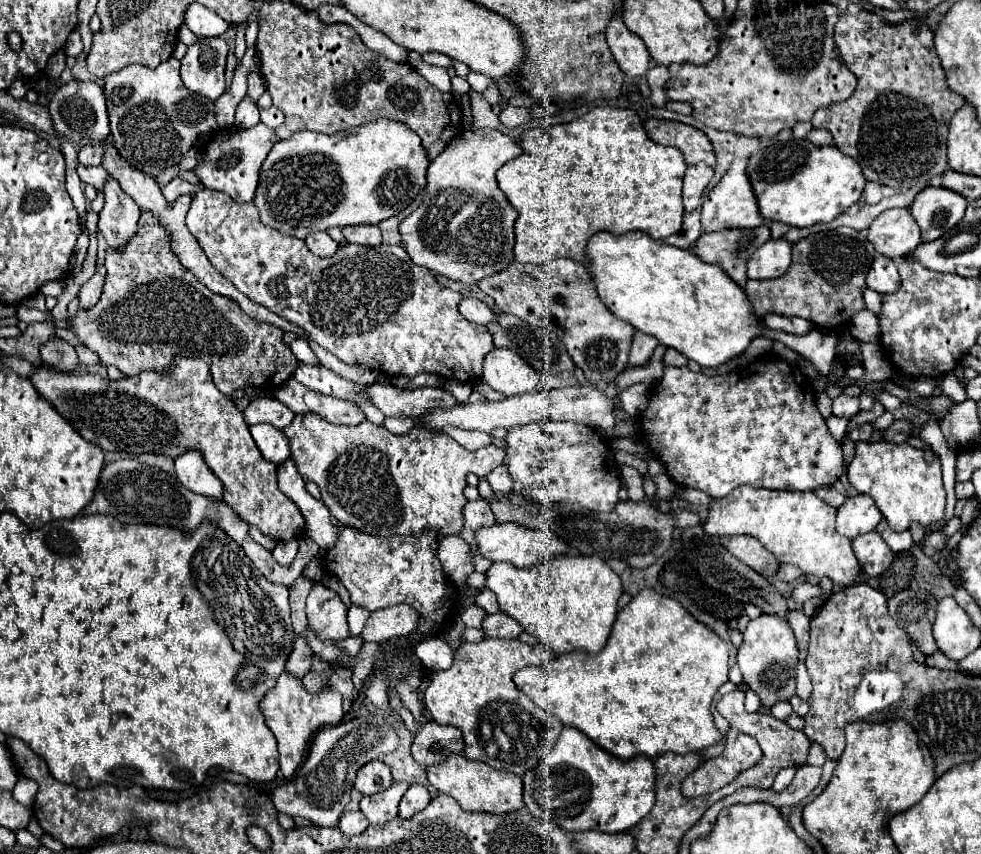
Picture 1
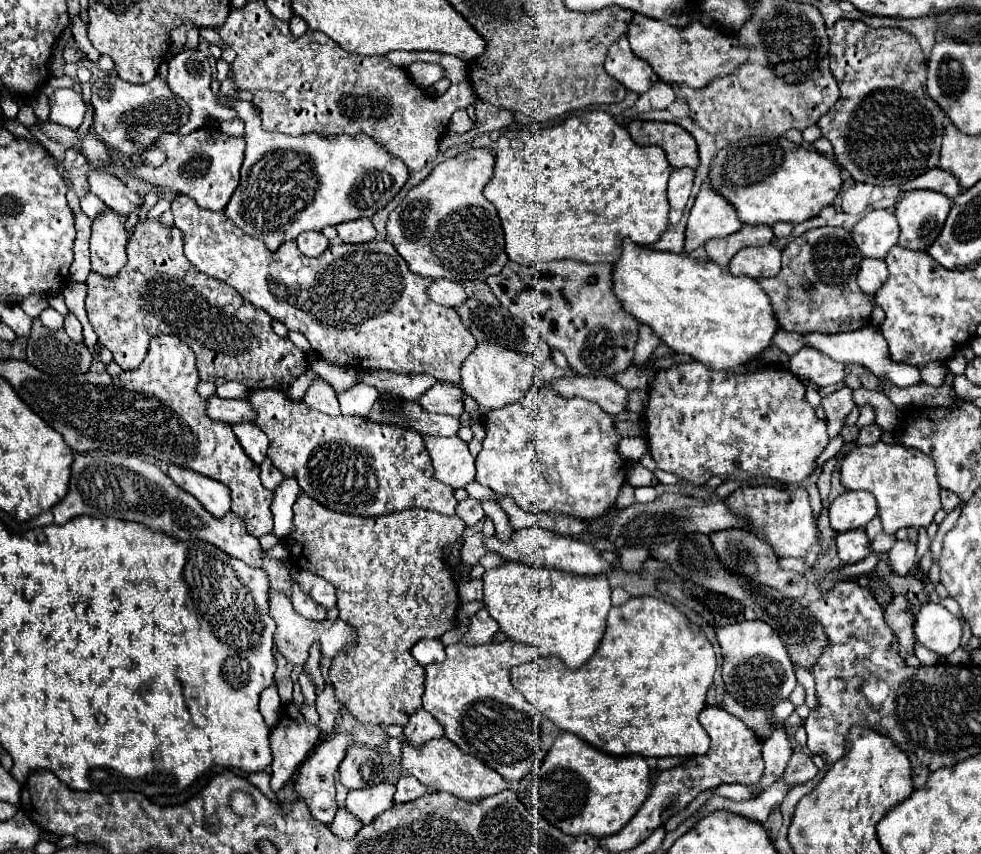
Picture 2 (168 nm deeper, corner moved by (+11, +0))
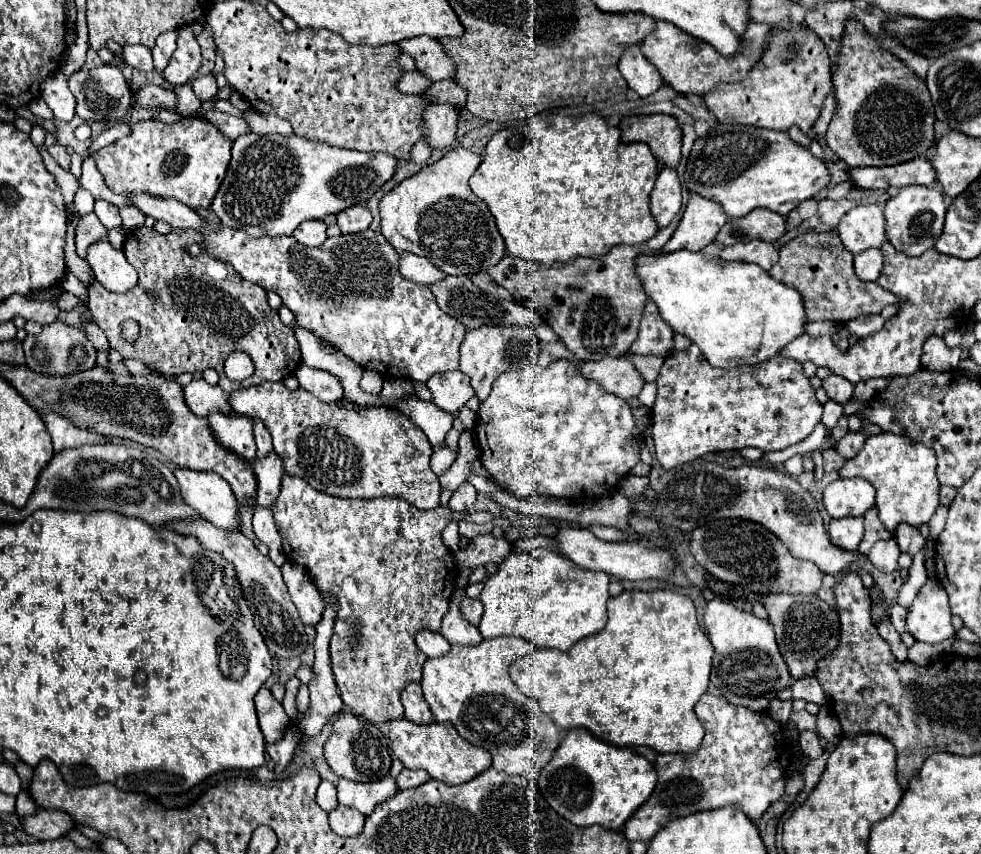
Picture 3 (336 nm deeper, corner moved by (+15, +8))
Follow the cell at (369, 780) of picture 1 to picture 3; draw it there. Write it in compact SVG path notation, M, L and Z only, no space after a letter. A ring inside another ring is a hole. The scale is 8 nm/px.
M340 711L332 725L332 735L324 743L324 759L332 767L338 777L346 777L350 781L378 781L388 775L392 765L392 753L388 743L382 737L382 731L376 725L364 723L350 711Z

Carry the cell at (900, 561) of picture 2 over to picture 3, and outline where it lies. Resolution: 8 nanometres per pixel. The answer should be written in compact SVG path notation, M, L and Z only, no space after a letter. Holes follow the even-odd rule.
M888 539L888 541L878 541L874 543L874 547L870 549L868 553L868 559L884 573L892 573L898 569L898 555L900 555L900 549L896 547L896 541L894 539Z

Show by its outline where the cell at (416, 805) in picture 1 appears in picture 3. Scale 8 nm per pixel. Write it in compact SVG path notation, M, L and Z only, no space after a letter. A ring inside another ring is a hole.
M402 769L396 783L398 783L398 789L412 789L412 787L426 783L428 779L430 775L424 769Z

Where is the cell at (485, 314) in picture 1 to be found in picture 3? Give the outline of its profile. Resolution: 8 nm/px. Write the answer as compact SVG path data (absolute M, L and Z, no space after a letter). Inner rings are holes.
M402 251L398 255L400 255L398 271L400 271L400 275L404 275L404 279L410 279L410 281L422 283L422 285L444 279L444 273L438 267L434 267L428 259L424 259L422 255L414 255L408 251Z

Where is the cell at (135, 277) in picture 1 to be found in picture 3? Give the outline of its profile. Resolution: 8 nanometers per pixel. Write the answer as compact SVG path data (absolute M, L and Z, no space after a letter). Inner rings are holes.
M136 227L128 233L124 241L124 255L128 263L138 271L138 285L126 293L112 293L100 283L90 285L90 311L98 323L98 327L106 333L110 347L122 353L124 359L138 359L148 367L156 367L160 373L168 375L180 375L180 373L196 373L204 371L206 367L212 367L220 375L220 389L230 393L242 387L238 381L230 381L224 375L224 361L230 353L236 349L246 351L254 361L254 375L244 379L244 387L260 385L266 381L282 381L288 375L296 371L300 365L300 347L296 343L296 337L292 335L292 329L280 321L278 311L274 311L268 305L266 289L242 279L234 267L226 261L216 259L214 255L202 253L198 257L190 257L184 247L190 243L202 243L204 237L194 229L172 229L168 235L160 235L154 229L148 227ZM154 289L158 293L158 299L152 301L148 297L148 291ZM124 319L136 319L140 323L140 335L134 343L128 343L120 337L120 327Z

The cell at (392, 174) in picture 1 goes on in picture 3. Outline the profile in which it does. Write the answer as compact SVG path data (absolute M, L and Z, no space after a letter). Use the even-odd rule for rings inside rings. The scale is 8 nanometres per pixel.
M216 109L206 111L204 117L226 137L238 137L232 145L226 177L210 209L222 225L246 231L250 237L292 235L308 219L324 219L328 213L340 213L356 203L366 203L396 171L398 161L390 155L332 147L298 135L256 135L242 117L232 117Z

